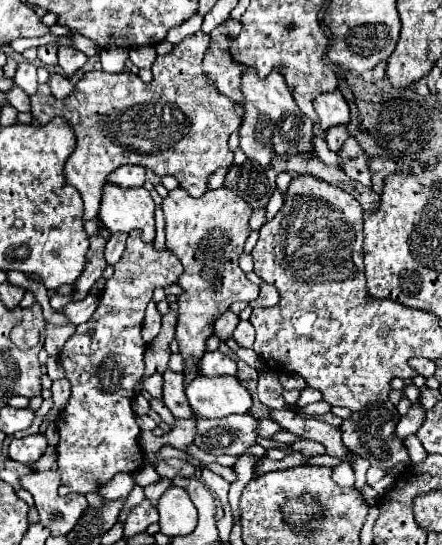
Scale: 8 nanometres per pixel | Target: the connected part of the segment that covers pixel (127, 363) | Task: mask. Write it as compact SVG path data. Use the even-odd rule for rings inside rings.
M132 230L128 234L126 250L122 258L114 264L114 276L106 282L106 288L100 296L98 308L92 314L92 318L80 326L76 326L76 332L70 336L70 340L64 344L60 352L60 360L66 370L66 378L72 382L72 394L70 402L56 420L60 442L56 446L58 452L58 472L62 476L62 484L58 488L58 494L66 496L70 492L86 494L86 492L98 492L98 488L108 482L116 472L134 472L144 464L144 454L138 446L138 434L140 428L136 424L136 414L132 410L132 396L134 386L144 374L144 350L146 342L140 334L142 320L148 302L152 300L154 288L166 288L174 282L178 282L182 274L182 264L172 254L172 250L158 250L154 242L142 242L142 232Z

